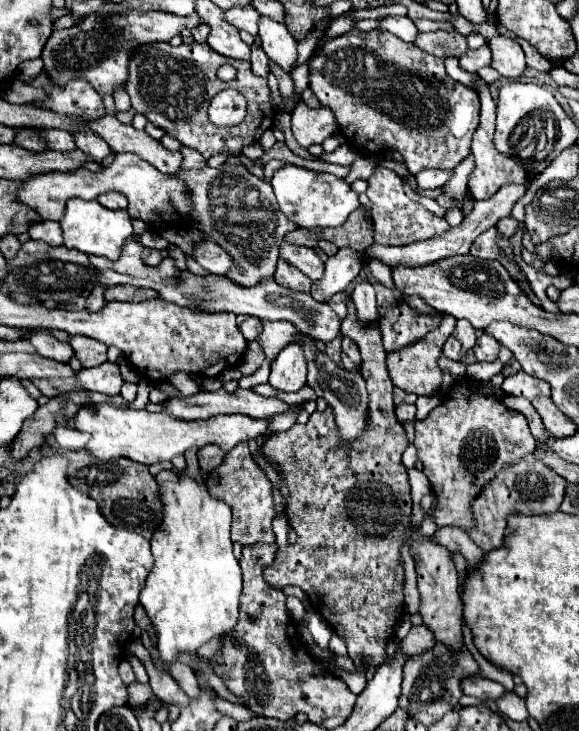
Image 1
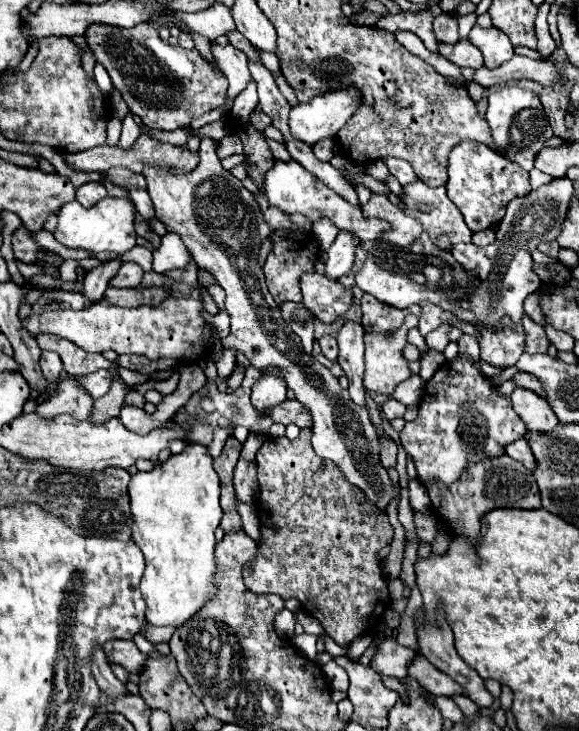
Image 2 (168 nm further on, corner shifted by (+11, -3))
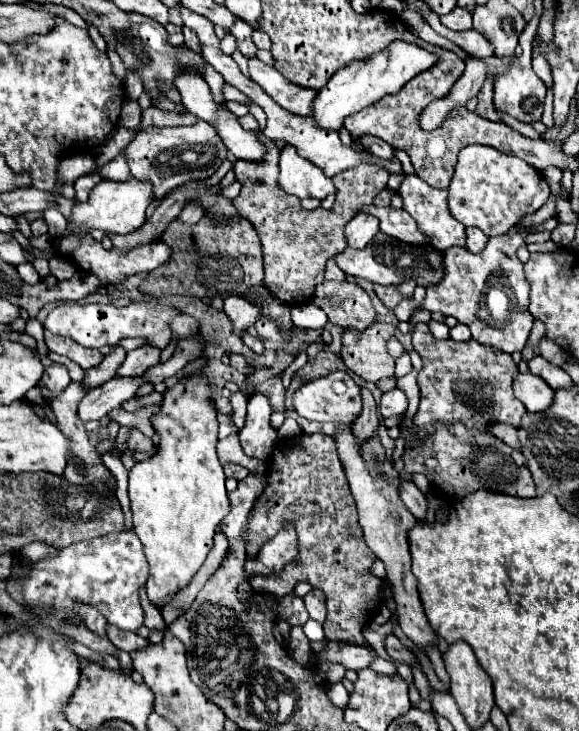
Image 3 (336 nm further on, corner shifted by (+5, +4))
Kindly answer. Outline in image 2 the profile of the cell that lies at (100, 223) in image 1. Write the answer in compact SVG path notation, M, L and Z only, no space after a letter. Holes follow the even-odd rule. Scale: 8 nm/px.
M106 195L104 199L100 199L100 203L96 203L96 207L90 207L90 209L84 209L78 201L72 201L60 209L58 227L56 227L54 237L58 243L62 243L66 247L86 249L92 255L96 255L100 251L110 251L110 253L122 255L136 245L134 213L136 213L136 209L134 209L132 201L126 197Z

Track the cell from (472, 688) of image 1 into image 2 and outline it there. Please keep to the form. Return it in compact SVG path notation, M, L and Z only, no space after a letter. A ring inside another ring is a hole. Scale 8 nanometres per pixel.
M416 655L410 661L408 667L408 677L416 679L424 689L428 689L434 695L444 695L450 697L454 693L462 693L462 687L458 683L454 683L446 673L438 671L432 663L428 663L428 659L424 659L424 655Z

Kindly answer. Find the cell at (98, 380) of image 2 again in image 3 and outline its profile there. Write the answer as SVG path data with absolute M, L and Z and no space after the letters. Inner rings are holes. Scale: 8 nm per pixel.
M142 346L142 348L132 350L132 352L126 354L126 360L118 368L116 376L140 376L148 368L156 366L158 362L160 362L160 350L150 348L150 346Z

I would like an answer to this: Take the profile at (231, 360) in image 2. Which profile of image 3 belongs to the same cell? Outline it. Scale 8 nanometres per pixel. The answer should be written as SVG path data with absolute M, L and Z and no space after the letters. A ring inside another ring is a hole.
M228 296L224 300L224 312L226 316L230 318L232 326L234 326L234 332L242 338L242 332L246 332L260 316L260 308L248 304L246 300L240 300L238 296Z

